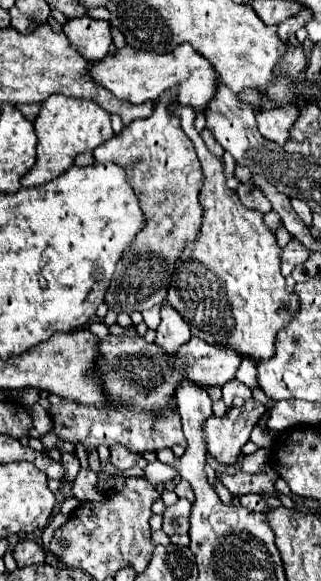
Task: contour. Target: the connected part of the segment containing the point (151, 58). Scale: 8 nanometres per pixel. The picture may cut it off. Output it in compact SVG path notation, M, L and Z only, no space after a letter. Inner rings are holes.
M189 43L179 45L177 49L173 49L173 53L167 53L167 55L139 51L133 47L117 49L117 55L107 55L105 59L95 61L91 73L97 83L101 83L103 87L111 89L117 97L127 99L131 103L145 103L149 99L157 99L167 89L177 87L175 103L191 105L199 111L207 109L207 105L217 95L217 87L221 85L221 79L215 67L203 55L199 55Z

